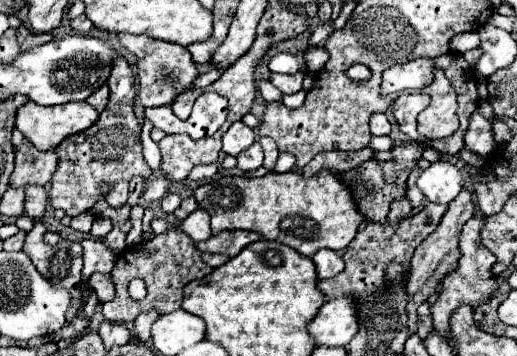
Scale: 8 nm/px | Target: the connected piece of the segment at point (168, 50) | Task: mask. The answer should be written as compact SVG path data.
M118 34L120 44L138 58L138 96L142 106L166 106L172 104L172 100L184 92L184 88L188 88L192 84L192 80L198 76L196 72L196 64L192 62L190 52L180 46L180 44L172 44L172 42L164 42L164 40L156 40L144 34Z

